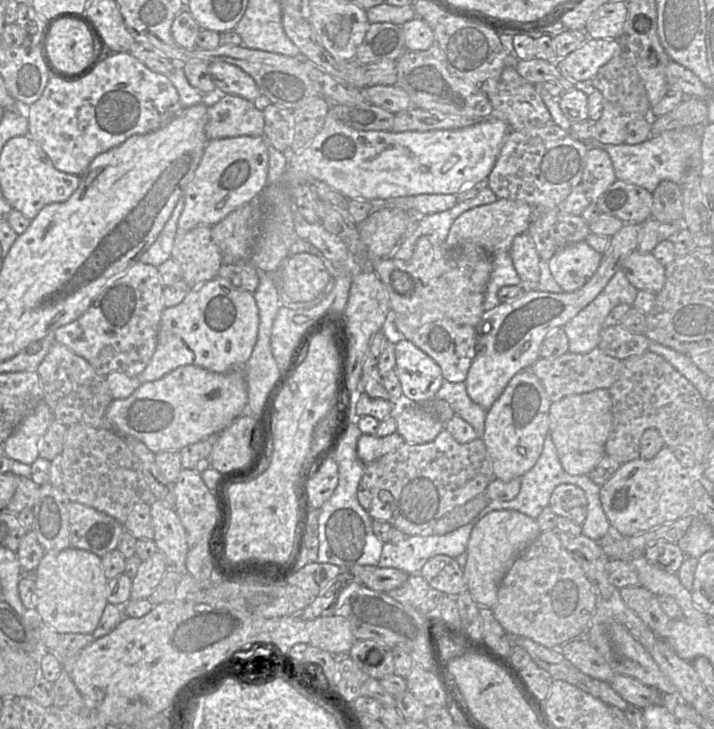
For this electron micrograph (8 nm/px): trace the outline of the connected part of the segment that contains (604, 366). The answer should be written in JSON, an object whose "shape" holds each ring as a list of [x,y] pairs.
{"shape":[[[595,348],[584,354],[567,352],[553,359],[539,358],[530,369],[541,381],[549,400],[553,403],[567,396],[596,389],[609,389],[620,376],[623,361],[607,355],[600,348]]]}

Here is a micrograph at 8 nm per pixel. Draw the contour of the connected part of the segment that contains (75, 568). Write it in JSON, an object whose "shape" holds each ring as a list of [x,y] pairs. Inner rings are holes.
{"shape":[[[72,546],[58,553],[46,552],[32,576],[35,580],[35,610],[43,622],[59,634],[92,634],[95,631],[108,604],[108,579],[99,556]]]}

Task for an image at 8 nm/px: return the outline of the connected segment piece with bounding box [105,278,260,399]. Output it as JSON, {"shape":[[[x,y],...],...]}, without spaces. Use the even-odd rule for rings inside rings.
{"shape":[[[215,278],[198,287],[191,288],[181,303],[163,310],[156,350],[145,370],[137,376],[128,376],[122,372],[112,372],[105,376],[113,399],[125,399],[143,383],[158,380],[184,365],[199,366],[214,373],[241,369],[250,358],[257,342],[259,323],[259,310],[254,294],[235,287],[228,280]]]}

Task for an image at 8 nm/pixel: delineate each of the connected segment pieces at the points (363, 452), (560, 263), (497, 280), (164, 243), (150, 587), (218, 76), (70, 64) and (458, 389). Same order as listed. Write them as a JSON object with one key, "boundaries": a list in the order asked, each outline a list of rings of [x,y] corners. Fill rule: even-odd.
{"boundaries":[[[[397,432],[384,437],[376,434],[362,434],[357,442],[357,454],[359,459],[367,465],[396,451],[404,443],[406,443],[404,438]]],[[[580,241],[563,247],[547,263],[563,292],[570,293],[582,288],[593,277],[601,260],[602,253]]],[[[509,252],[493,255],[493,270],[490,274],[487,291],[485,294],[485,311],[500,304],[497,292],[502,286],[517,286],[522,283],[516,272]]],[[[184,194],[178,200],[173,212],[154,243],[139,257],[139,261],[158,267],[171,258],[175,237],[178,232],[178,220],[183,211]]],[[[160,551],[142,561],[136,576],[132,579],[131,600],[148,599],[156,589],[169,565]]],[[[211,62],[208,66],[216,88],[224,93],[238,95],[249,101],[261,96],[253,78],[239,67],[225,62]]],[[[81,17],[53,20],[43,43],[47,62],[57,69],[78,76],[95,63],[101,48],[92,28]]],[[[444,381],[436,397],[445,400],[456,415],[475,429],[478,436],[484,433],[486,410],[469,397],[464,382]]]]}

